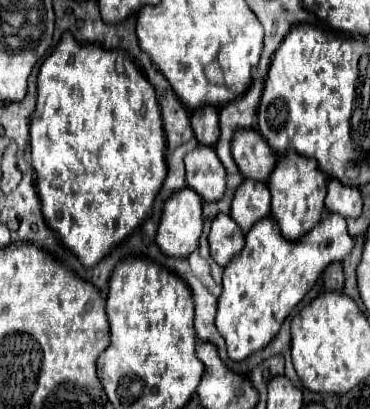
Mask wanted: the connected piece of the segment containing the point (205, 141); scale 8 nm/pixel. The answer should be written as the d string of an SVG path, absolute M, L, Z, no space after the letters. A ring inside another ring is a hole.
M205 105L193 111L191 115L191 127L195 131L195 137L201 145L213 147L219 139L219 111L217 107Z

